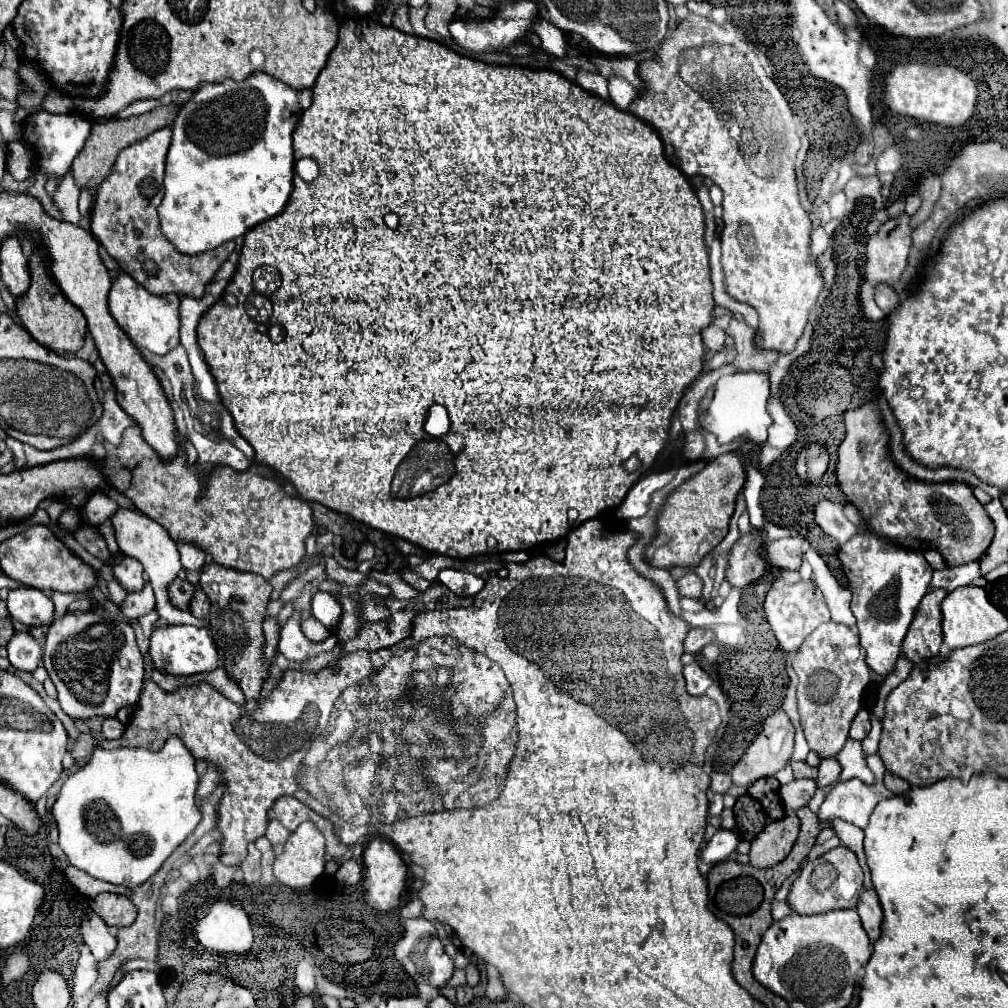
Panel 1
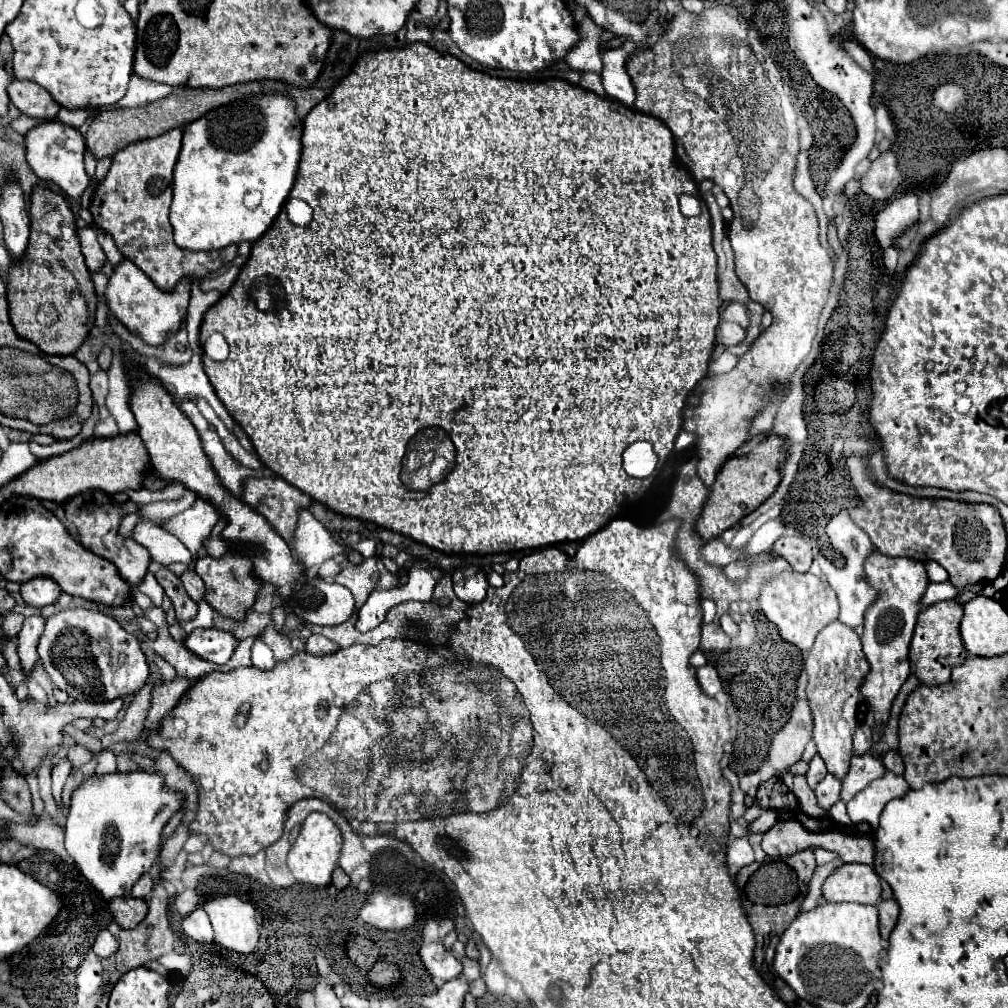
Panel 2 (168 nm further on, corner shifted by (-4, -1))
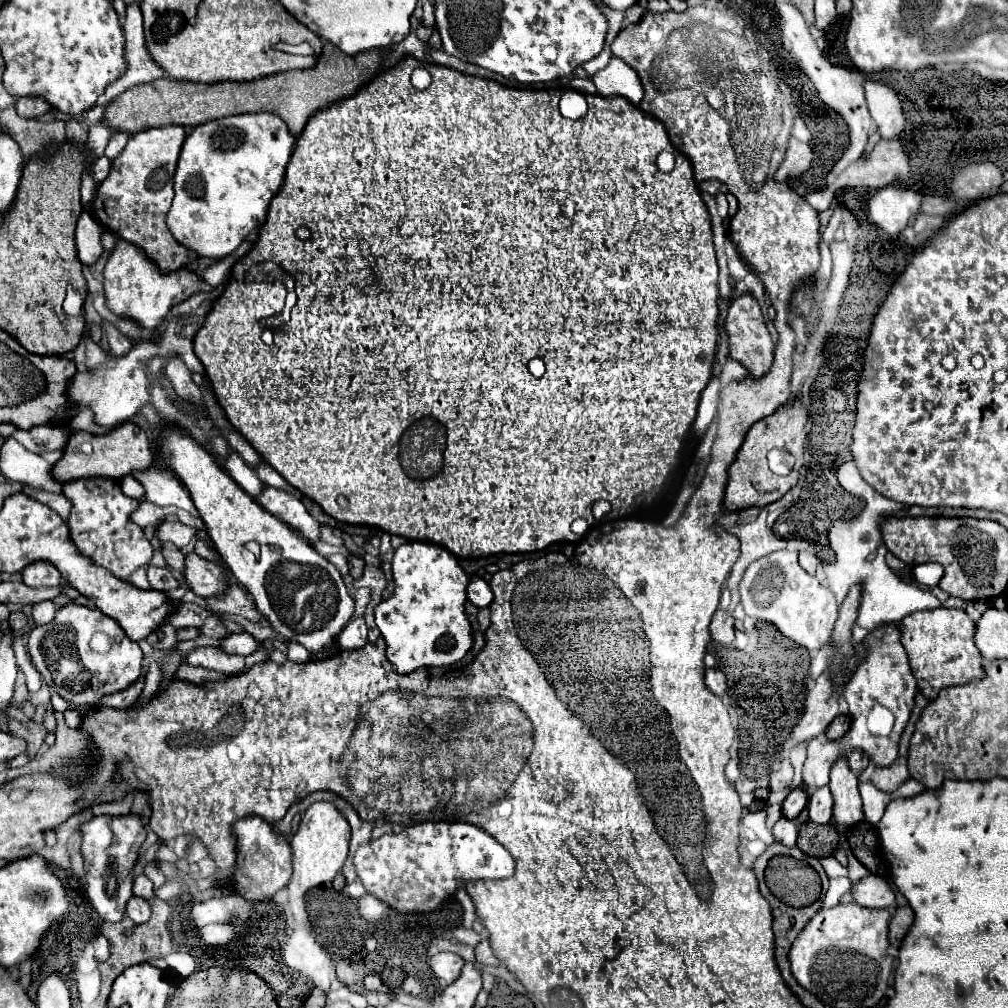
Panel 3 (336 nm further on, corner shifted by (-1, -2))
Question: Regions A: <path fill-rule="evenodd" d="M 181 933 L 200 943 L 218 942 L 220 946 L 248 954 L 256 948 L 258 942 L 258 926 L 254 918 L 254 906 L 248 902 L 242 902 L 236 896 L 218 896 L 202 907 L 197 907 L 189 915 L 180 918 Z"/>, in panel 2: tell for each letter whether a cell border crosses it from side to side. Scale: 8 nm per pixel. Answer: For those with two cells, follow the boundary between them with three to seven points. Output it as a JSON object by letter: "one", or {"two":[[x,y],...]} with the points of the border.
{"A":{"two":[[200,907],[209,918],[214,941]]}}

